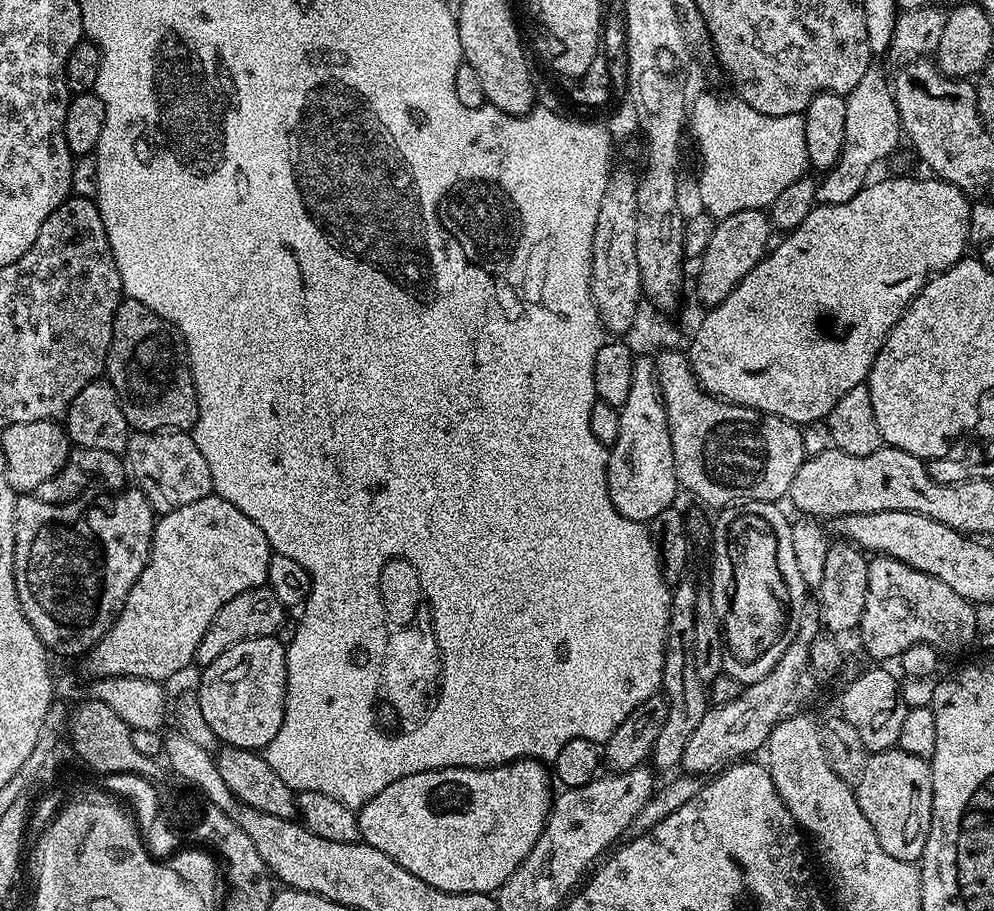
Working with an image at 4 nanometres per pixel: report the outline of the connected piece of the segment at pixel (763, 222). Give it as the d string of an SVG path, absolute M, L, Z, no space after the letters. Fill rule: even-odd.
M751 208L750 210L738 210L738 214L730 214L725 220L717 223L714 235L710 237L710 246L706 246L703 256L699 257L700 277L696 280L696 292L700 295L700 300L704 306L720 304L731 294L734 286L738 286L738 282L742 282L742 278L746 274L750 274L750 270L754 270L754 266L758 266L758 262L764 259L769 251L770 243L768 239L774 235L774 227L769 220L769 213L763 208Z

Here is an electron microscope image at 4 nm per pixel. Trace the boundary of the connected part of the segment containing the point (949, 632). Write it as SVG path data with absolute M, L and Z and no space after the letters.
M873 555L868 562L868 585L866 586L866 610L862 610L862 622L858 629L864 648L873 656L873 661L895 661L910 646L928 644L941 654L960 652L978 632L976 611L971 600L962 598L962 594L954 594L946 582L934 578L930 574L922 574L902 562L889 556Z

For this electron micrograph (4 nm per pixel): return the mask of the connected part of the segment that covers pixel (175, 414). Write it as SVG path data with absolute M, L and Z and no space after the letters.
M121 299L118 310L114 314L112 323L112 337L110 338L110 350L108 351L108 362L106 365L106 379L114 386L114 390L122 405L122 414L126 414L126 422L129 429L137 432L167 432L169 430L190 430L196 424L198 418L198 398L196 397L196 387L192 377L192 365L188 362L188 348L184 345L184 338L172 327L168 321L163 320L150 306L142 306L142 302L137 300Z

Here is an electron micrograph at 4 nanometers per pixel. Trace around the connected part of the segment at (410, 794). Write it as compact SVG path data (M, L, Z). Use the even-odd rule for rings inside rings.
M515 760L512 764L500 764L497 768L439 768L438 770L426 770L422 774L410 774L398 778L398 782L390 782L386 790L374 794L374 798L370 798L370 802L366 802L364 807L359 809L360 835L363 843L374 846L374 850L382 850L390 858L394 858L398 866L410 870L414 878L422 878L422 882L443 892L495 893L506 882L506 878L510 878L510 874L518 870L526 854L530 854L534 842L538 842L538 834L542 834L544 823L548 821L548 813L552 811L553 781L550 779L549 769L547 772L544 768L547 767L538 760Z

